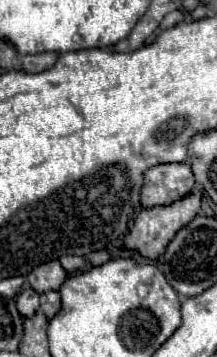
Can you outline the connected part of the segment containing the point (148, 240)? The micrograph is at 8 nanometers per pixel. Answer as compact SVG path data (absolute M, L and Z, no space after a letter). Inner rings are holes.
M197 192L189 194L189 198L181 198L181 202L175 202L173 206L155 206L155 208L149 208L149 210L141 210L135 218L135 224L133 228L127 232L125 240L123 240L123 246L127 250L135 250L139 252L143 258L149 258L149 260L157 260L159 256L165 254L169 242L175 238L175 234L187 226L201 210L201 196Z

